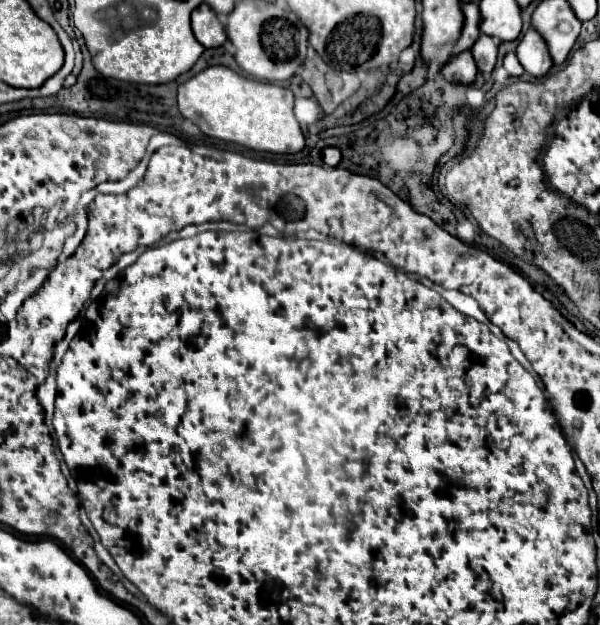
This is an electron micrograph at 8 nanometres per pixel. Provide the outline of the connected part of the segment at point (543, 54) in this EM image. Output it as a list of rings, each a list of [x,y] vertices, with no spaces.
[[[530,27],[528,33],[520,39],[520,43],[516,47],[516,55],[518,55],[524,71],[534,77],[544,77],[548,73],[548,69],[554,65],[550,59],[546,41],[542,39],[542,35],[538,35],[538,31],[534,31],[534,27]]]

